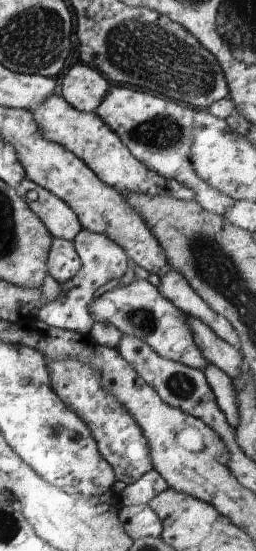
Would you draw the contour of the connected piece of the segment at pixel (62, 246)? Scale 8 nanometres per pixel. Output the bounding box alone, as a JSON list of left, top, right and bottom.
[46,238,81,285]

